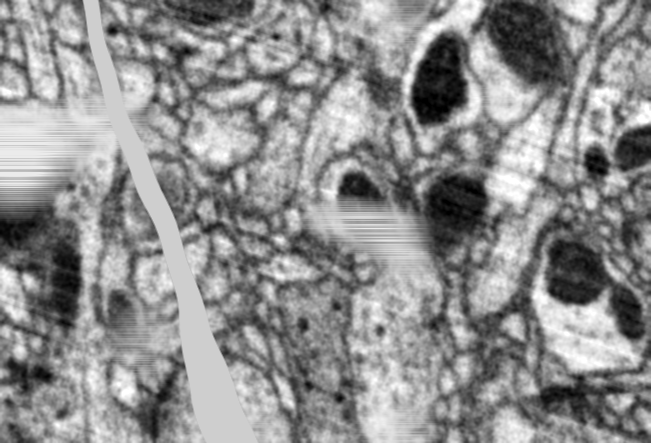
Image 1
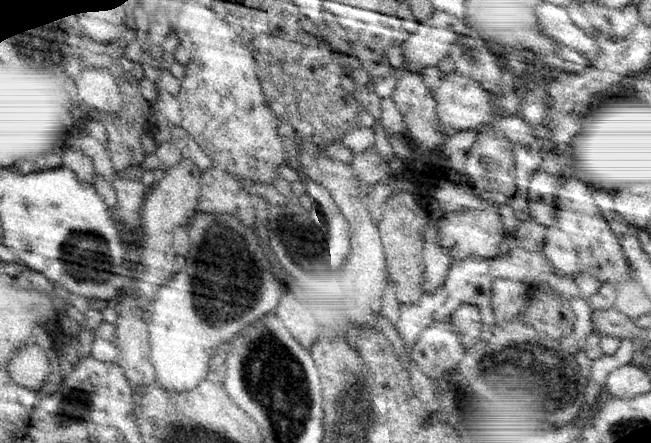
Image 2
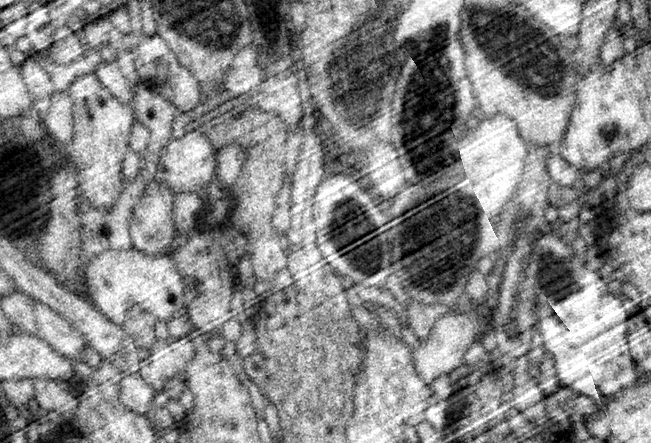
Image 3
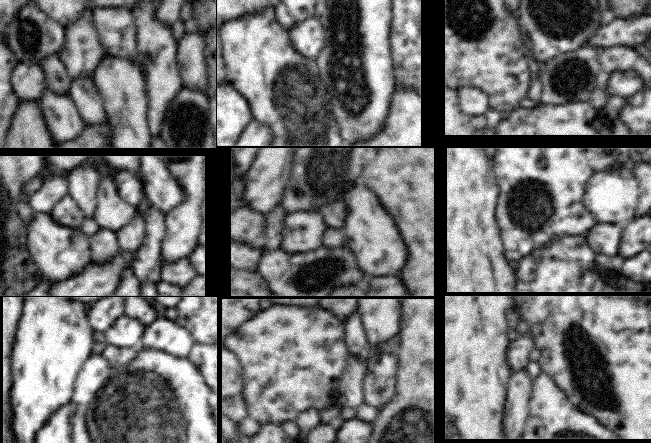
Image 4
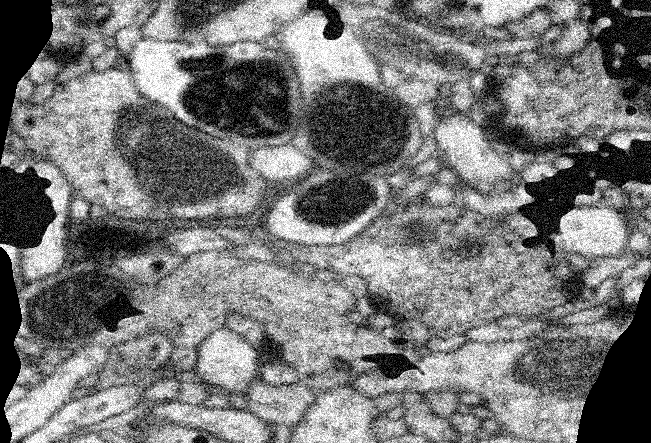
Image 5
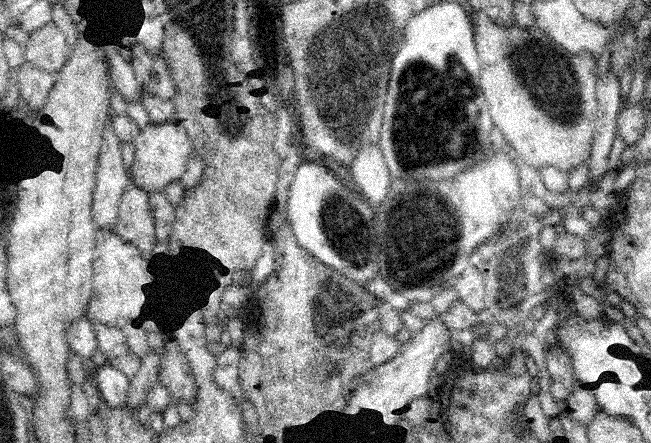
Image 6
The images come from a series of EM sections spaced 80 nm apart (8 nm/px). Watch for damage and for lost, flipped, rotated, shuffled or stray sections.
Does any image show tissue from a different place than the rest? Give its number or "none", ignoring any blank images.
4

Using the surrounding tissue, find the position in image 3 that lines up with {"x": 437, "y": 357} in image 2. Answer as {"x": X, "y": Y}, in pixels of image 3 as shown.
{"x": 276, "y": 55}

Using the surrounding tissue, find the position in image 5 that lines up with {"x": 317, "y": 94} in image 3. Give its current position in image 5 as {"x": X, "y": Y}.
{"x": 185, "y": 207}

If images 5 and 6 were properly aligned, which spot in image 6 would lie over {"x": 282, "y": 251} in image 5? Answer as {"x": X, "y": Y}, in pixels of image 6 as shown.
{"x": 288, "y": 185}

